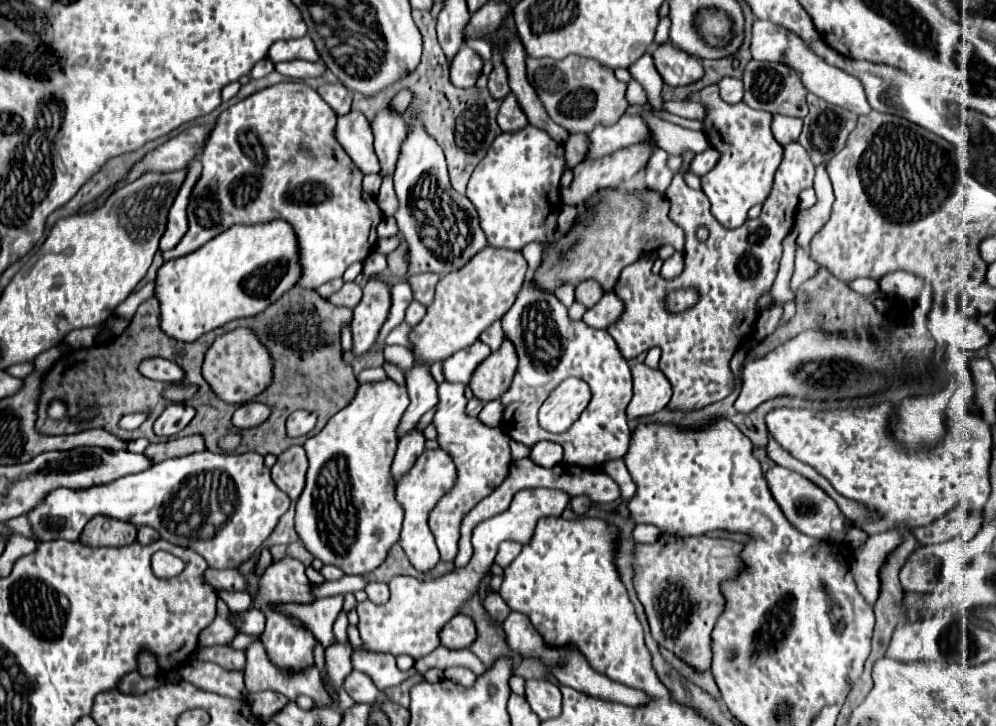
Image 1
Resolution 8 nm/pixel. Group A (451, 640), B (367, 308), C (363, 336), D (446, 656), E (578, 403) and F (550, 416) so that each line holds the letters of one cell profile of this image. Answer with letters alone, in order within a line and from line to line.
A
B C
D
E F

